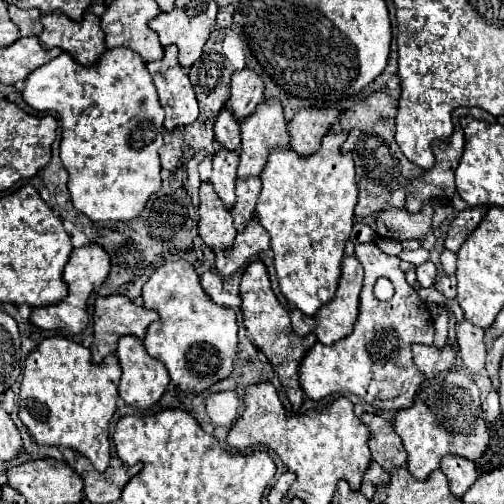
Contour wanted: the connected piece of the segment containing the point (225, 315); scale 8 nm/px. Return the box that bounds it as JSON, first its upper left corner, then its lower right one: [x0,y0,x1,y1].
[143,261,237,393]

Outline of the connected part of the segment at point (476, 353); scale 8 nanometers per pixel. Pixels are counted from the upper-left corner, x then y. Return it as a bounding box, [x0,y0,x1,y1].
[455,319,485,373]

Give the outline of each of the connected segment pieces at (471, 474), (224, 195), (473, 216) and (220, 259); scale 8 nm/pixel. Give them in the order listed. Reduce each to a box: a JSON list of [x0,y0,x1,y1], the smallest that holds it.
[[441,455,479,497],[211,147,239,207],[445,207,487,253],[215,219,269,277]]

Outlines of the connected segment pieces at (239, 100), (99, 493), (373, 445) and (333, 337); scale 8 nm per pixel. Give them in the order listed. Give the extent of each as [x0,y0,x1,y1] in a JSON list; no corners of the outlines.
[[229,69,263,119],[63,449,141,503],[361,413,407,473],[291,255,363,345]]

